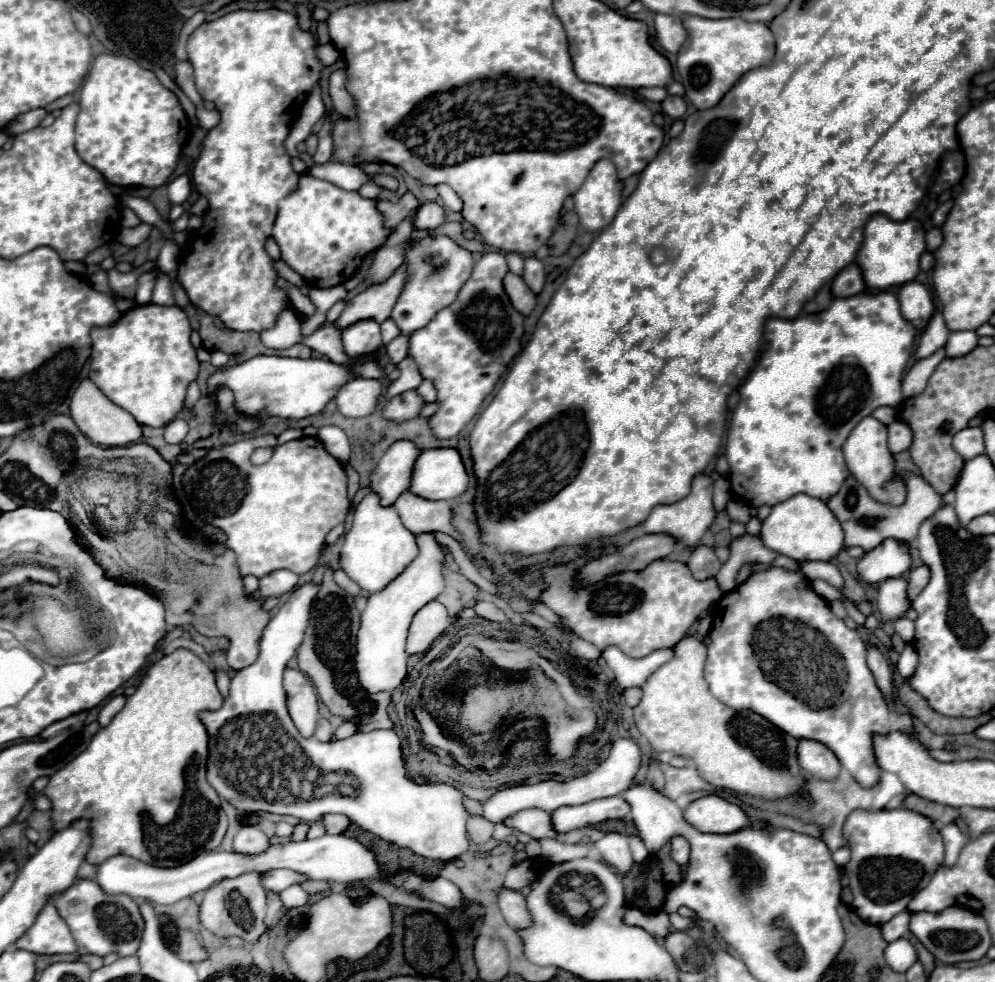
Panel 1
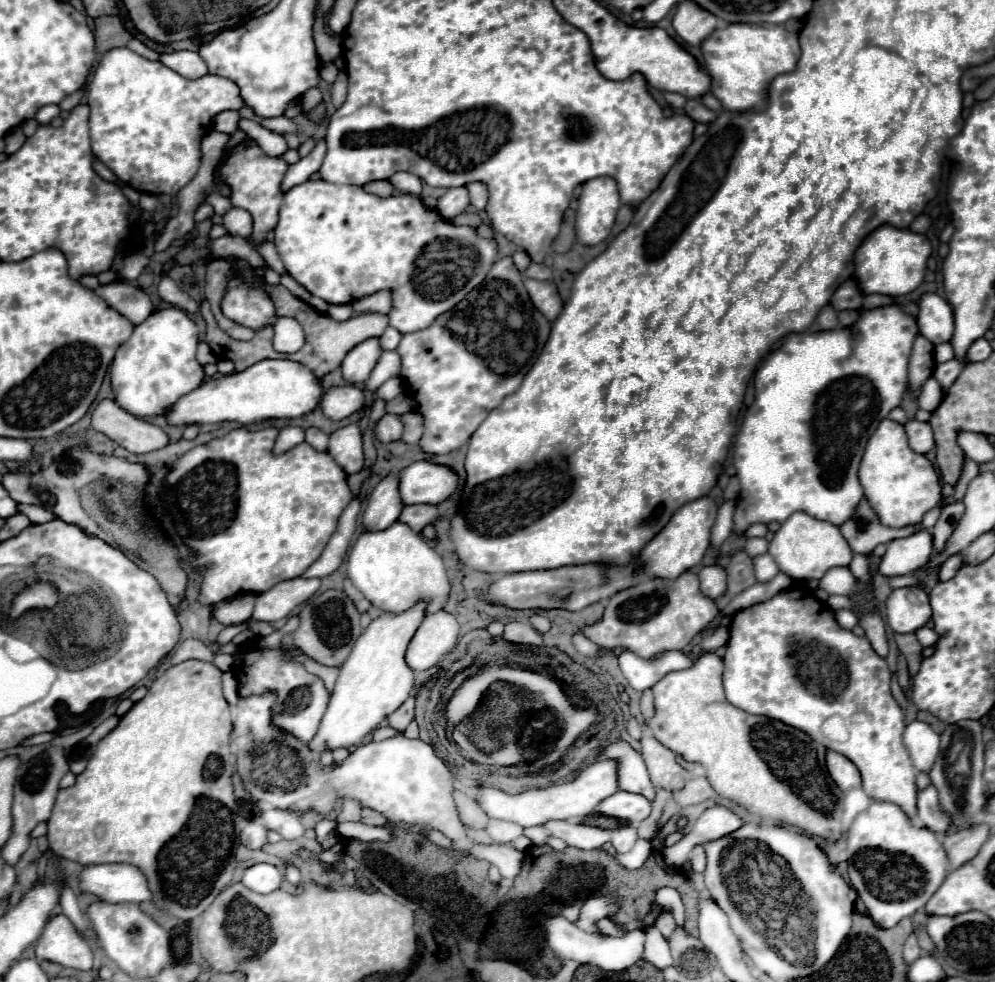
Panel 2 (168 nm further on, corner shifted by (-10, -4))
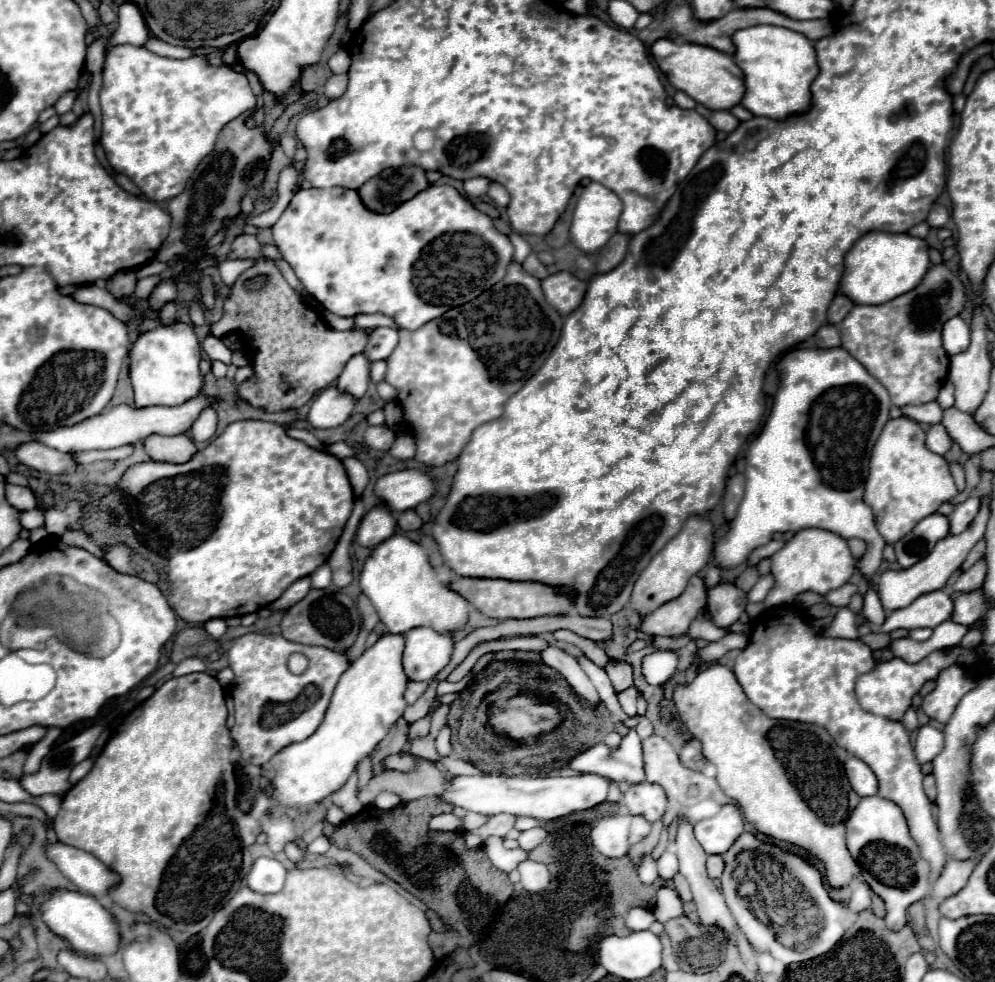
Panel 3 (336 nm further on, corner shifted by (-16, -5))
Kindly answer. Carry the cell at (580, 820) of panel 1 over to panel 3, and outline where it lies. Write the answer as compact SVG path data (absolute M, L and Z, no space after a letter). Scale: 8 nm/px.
M638 783L624 791L624 805L630 815L642 815L646 821L658 821L666 813L666 793L660 785Z

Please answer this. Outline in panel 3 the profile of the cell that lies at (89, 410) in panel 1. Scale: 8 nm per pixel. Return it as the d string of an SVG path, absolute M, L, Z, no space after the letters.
M150 435L144 439L144 449L152 461L186 463L198 449L188 435Z

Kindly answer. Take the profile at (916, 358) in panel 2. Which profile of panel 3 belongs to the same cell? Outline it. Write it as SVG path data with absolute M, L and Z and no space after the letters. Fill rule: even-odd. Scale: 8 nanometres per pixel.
M944 263L934 265L916 289L882 305L854 305L850 315L846 315L846 319L838 325L842 335L842 347L850 351L868 369L868 373L874 375L888 389L892 403L896 407L922 405L934 401L940 387L946 383L948 375L948 353L942 347L942 335L940 335L944 317L940 313L960 313L964 303L966 303L966 291L960 277L952 273ZM898 313L912 313L912 315L904 317L898 323Z

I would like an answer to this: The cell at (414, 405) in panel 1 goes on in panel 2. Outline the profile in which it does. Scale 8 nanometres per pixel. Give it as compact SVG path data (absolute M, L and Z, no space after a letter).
M386 414L384 418L380 418L374 426L374 432L376 432L376 438L380 442L394 442L394 440L400 440L402 436L402 422L398 420L398 416L394 414Z

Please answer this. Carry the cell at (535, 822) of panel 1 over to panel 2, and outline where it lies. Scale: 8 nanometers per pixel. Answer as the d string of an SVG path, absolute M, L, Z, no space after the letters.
M554 820L546 824L552 836L562 838L568 846L582 850L598 850L610 842L610 830L588 826L588 824L572 824L566 820Z

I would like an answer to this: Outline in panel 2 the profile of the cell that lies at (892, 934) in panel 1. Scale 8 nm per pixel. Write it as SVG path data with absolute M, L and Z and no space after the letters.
M912 934L912 936L906 940L906 944L904 944L904 962L910 966L920 954L922 954L922 950L920 950L920 946L918 946L918 942L916 942L916 936Z

